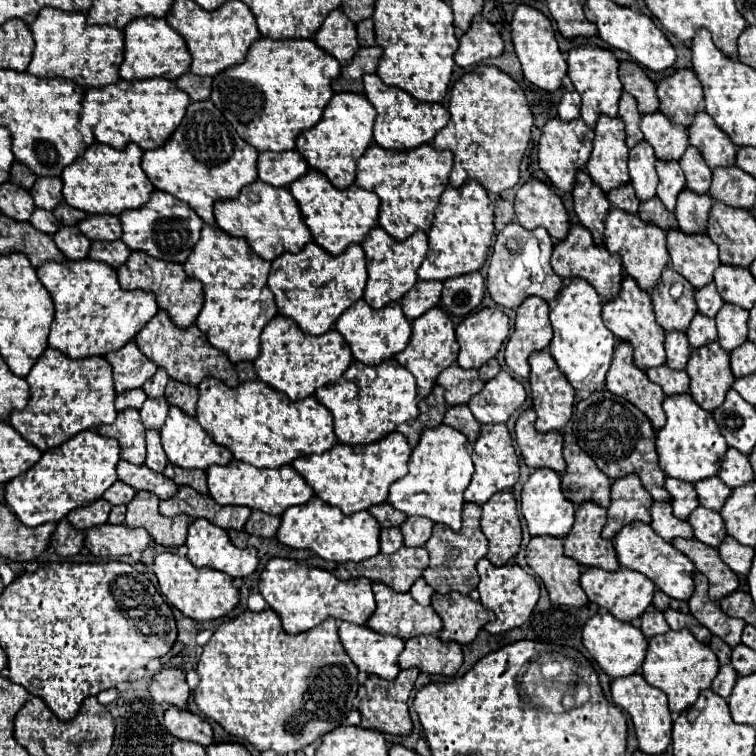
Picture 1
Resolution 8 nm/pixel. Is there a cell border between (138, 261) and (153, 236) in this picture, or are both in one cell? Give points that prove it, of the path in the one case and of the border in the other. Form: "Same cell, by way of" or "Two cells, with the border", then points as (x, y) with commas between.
Two cells, with the border (132, 251), (145, 251), (147, 255), (151, 255), (151, 257), (157, 259), (162, 259), (163, 261), (184, 264)

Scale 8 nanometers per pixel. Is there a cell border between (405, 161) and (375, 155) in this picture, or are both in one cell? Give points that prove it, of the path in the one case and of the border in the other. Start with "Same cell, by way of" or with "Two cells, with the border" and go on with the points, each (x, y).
Same cell, by way of (389, 159)

